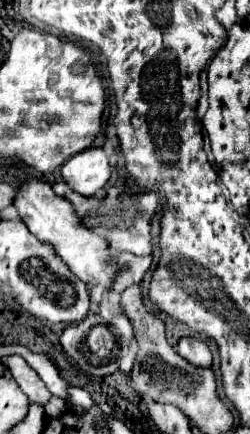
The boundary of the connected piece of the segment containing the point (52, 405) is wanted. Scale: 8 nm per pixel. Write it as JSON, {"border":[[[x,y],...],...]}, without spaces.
{"border":[[[52,396],[50,401],[46,404],[46,407],[44,407],[44,411],[47,415],[59,417],[62,413],[67,411],[67,408],[64,400],[59,397]]]}

